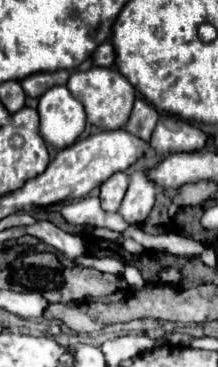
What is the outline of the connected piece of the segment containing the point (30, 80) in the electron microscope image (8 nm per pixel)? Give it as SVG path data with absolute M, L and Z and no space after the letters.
M67 70L37 72L37 74L31 74L25 80L21 80L21 86L23 86L23 90L25 90L27 96L39 98L41 94L45 94L53 86L65 86L67 80L69 80L69 72Z

